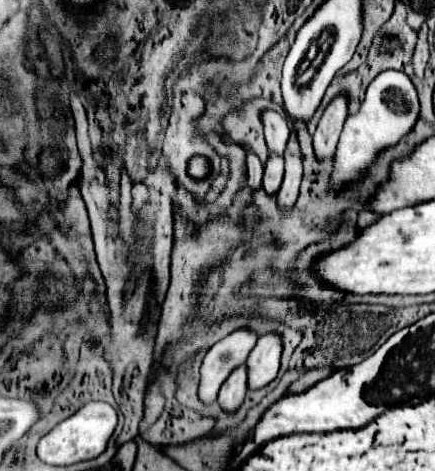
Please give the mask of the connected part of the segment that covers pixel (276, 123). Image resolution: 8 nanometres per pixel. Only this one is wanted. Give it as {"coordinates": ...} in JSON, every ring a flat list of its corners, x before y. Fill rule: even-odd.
{"coordinates":[[265,111,263,125,265,125,265,141,267,141,269,151,283,157,287,141,289,141,289,133,291,133,285,117,275,111]]}

